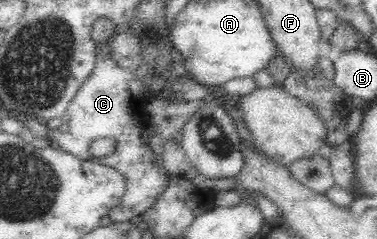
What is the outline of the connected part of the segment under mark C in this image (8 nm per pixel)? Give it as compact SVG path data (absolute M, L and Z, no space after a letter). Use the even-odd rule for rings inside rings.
M103 17L93 23L92 30L96 45L95 66L69 103L61 118L61 125L49 131L48 138L57 148L83 160L97 161L125 177L125 194L121 196L121 202L107 214L112 222L129 221L133 216L145 212L157 200L167 184L169 174L165 169L153 167L153 151L141 141L141 128L143 124L147 124L145 120L150 115L146 104L152 99L152 94L147 89L148 81L137 81L132 70L119 67L115 59L109 58L110 47L107 43L120 31L119 26ZM99 138L117 140L115 152L105 157L93 157L89 147Z

